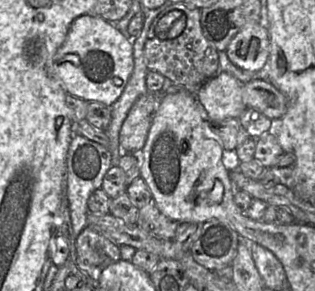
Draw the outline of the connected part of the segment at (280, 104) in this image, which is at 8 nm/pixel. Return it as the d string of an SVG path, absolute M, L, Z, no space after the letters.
M267 79L244 83L242 97L247 107L262 112L272 121L279 121L287 111L286 96Z

